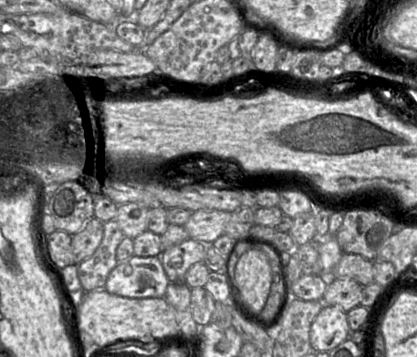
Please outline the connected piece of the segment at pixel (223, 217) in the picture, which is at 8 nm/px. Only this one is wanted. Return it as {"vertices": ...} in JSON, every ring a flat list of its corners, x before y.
{"vertices":[[198,210,192,212,183,225,188,237,205,245,213,242,224,234,225,225,231,213,220,210]]}

